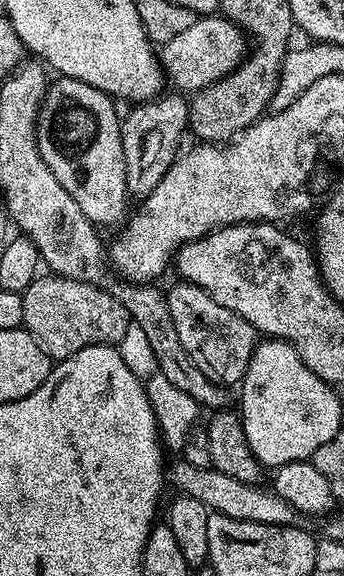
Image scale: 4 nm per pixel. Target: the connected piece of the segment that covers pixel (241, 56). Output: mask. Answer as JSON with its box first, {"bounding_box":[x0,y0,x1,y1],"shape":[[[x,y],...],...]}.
{"bounding_box":[160,16,247,92],"shape":[[[225,16],[195,17],[192,28],[180,32],[180,36],[161,43],[160,61],[165,77],[175,91],[197,92],[230,74],[247,57],[247,35]]]}

